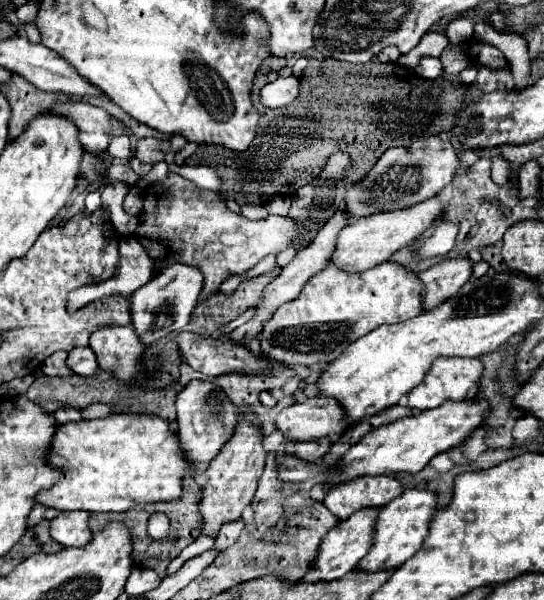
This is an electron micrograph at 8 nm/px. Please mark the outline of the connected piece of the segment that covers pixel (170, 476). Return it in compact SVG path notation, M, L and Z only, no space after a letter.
M109 414L97 420L79 420L69 424L59 424L47 452L47 464L61 472L59 480L35 496L37 504L45 508L55 508L61 512L85 510L85 512L125 512L127 508L153 502L169 502L181 496L183 474L193 470L181 454L177 434L169 430L165 420L157 416L139 414Z

